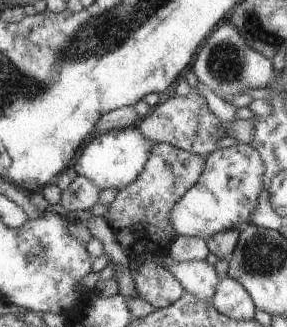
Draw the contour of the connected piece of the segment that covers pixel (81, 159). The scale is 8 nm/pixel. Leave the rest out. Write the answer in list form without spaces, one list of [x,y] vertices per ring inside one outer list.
[[[137,125],[111,130],[106,134],[90,137],[79,150],[71,166],[78,176],[92,181],[101,191],[104,189],[122,190],[139,177],[145,167],[145,162],[149,159],[154,143],[153,140],[146,138]]]

